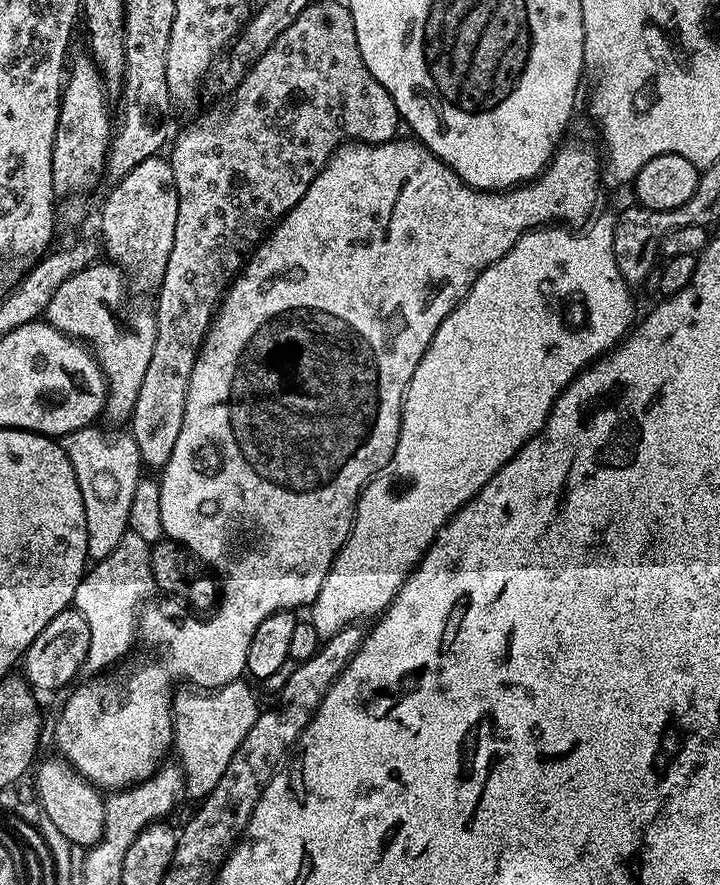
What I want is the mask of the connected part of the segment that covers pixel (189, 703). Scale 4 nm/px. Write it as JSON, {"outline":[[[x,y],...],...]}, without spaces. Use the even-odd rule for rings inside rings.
{"outline":[[[236,680],[234,683],[228,683],[214,693],[195,692],[193,687],[189,685],[181,685],[175,689],[172,697],[172,722],[173,722],[173,741],[175,751],[178,750],[180,760],[179,765],[184,772],[185,795],[194,800],[201,800],[208,796],[210,790],[218,784],[218,779],[225,773],[226,768],[230,764],[230,760],[234,756],[234,752],[238,750],[238,746],[246,738],[246,734],[250,732],[251,726],[260,713],[260,705],[258,706],[256,698],[251,688],[244,680]]]}

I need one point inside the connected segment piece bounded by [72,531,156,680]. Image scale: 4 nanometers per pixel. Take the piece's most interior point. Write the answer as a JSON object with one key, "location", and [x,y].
{"location":[110,596]}

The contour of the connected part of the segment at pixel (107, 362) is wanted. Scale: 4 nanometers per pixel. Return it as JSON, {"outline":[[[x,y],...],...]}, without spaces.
{"outline":[[[97,262],[86,270],[78,270],[50,298],[43,319],[59,332],[90,346],[90,351],[100,364],[105,382],[108,383],[108,401],[104,404],[103,419],[131,421],[134,402],[138,402],[138,390],[142,390],[142,378],[146,378],[146,366],[154,350],[156,317],[136,316],[132,320],[132,332],[119,320],[120,307],[124,304],[126,276],[111,262]]]}

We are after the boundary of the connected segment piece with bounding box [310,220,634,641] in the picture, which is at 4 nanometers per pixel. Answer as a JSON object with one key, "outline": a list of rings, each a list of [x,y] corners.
{"outline":[[[604,220],[591,224],[587,225],[589,228],[585,232],[571,232],[568,229],[571,227],[568,226],[545,226],[523,232],[518,242],[514,242],[514,246],[510,246],[510,250],[502,254],[498,262],[494,262],[489,268],[482,270],[482,274],[478,274],[466,298],[462,298],[457,308],[450,314],[446,314],[442,326],[438,326],[426,354],[422,354],[422,362],[414,366],[414,374],[410,378],[408,389],[404,392],[404,406],[400,409],[400,433],[392,455],[390,471],[387,474],[377,475],[364,485],[360,498],[356,502],[356,514],[352,517],[352,532],[336,552],[330,570],[322,582],[322,590],[318,590],[318,598],[310,605],[310,619],[318,630],[321,641],[334,638],[334,634],[338,634],[343,628],[350,628],[364,622],[360,620],[371,621],[379,617],[389,602],[396,597],[397,590],[406,582],[416,563],[424,557],[426,550],[434,542],[437,532],[446,527],[449,518],[463,504],[470,503],[482,490],[482,486],[486,486],[486,482],[490,482],[490,478],[498,474],[498,470],[502,470],[502,466],[506,466],[506,462],[510,462],[510,458],[514,458],[514,454],[518,454],[518,450],[522,450],[526,442],[543,433],[544,424],[548,421],[554,402],[564,393],[569,382],[578,373],[584,371],[593,360],[599,360],[601,356],[611,352],[629,335],[634,324],[633,289],[621,278],[618,270],[618,262],[614,254],[615,227]]]}

